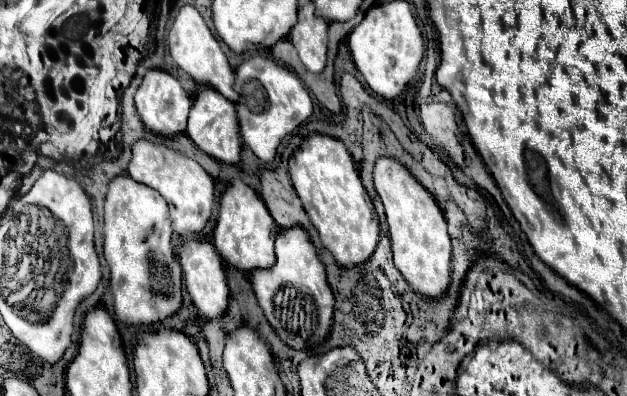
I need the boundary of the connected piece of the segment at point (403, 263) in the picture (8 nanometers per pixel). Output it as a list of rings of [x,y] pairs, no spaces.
[[[382,156],[374,166],[374,186],[388,218],[388,234],[392,240],[394,264],[406,276],[408,284],[428,298],[438,298],[450,284],[452,244],[446,228],[446,218],[432,194],[408,172],[402,162]]]

